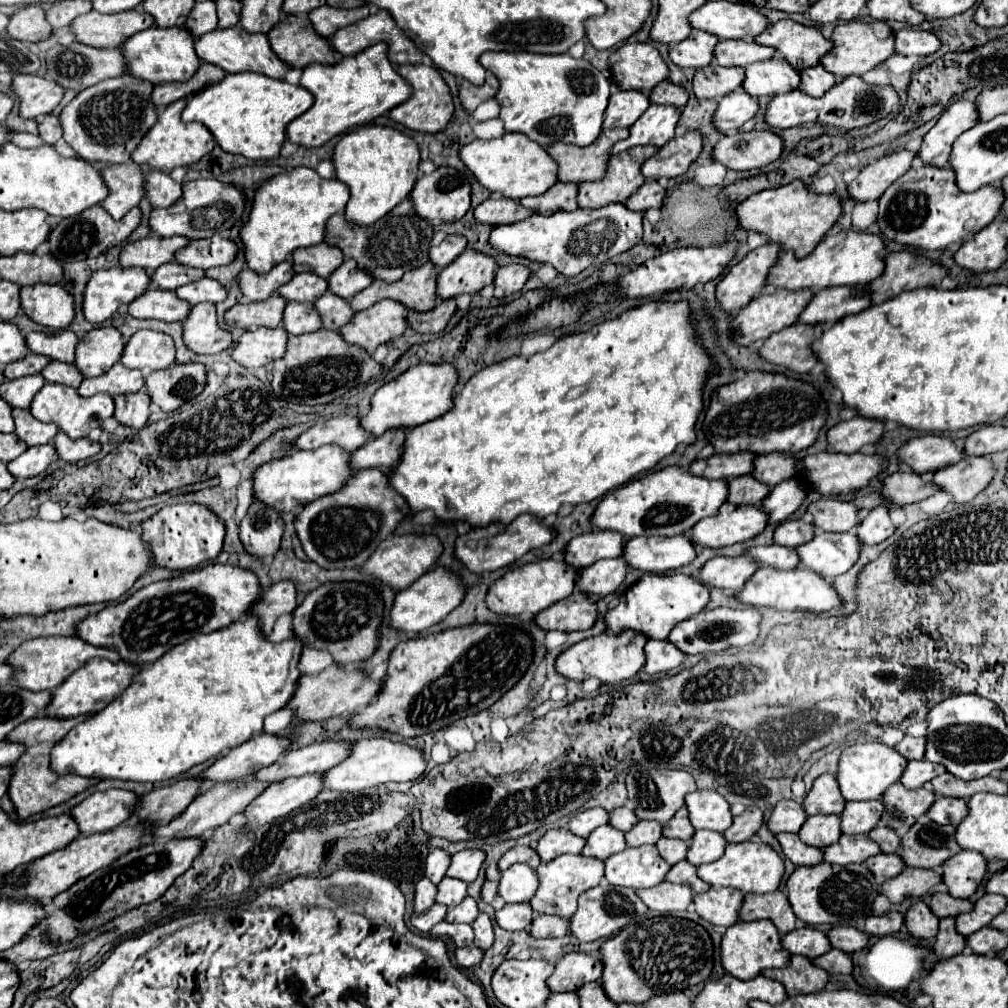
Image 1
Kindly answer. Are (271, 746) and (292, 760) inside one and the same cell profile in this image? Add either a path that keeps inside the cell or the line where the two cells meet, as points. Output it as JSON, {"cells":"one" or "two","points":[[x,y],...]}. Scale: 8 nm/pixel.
{"cells":"two","points":[[253,777],[261,769],[274,765],[275,761],[279,760],[279,757],[282,757],[293,747]]}

